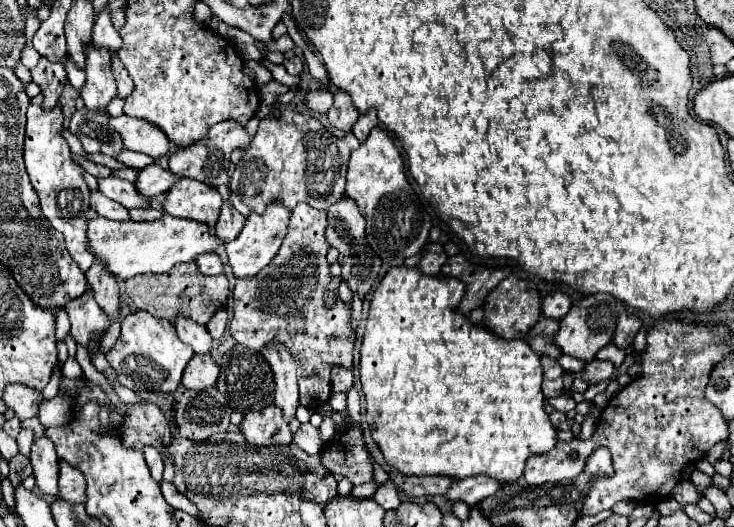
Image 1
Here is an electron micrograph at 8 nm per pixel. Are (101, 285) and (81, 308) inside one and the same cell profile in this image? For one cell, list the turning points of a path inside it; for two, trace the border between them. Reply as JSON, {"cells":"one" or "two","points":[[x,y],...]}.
{"cells":"two","points":[[89,286],[92,287],[94,297],[96,298],[96,303],[100,304],[101,310],[104,310],[105,314],[108,314],[108,317],[111,320]]}

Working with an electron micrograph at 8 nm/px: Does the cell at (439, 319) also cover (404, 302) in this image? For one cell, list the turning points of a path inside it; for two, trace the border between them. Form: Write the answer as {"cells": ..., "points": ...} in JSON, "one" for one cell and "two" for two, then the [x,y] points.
{"cells":"one","points":[[435,320]]}

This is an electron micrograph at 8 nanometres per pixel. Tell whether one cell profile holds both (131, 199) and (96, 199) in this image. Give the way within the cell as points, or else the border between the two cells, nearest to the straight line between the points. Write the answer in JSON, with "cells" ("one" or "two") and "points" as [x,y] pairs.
{"cells":"two","points":[[100,191],[108,199],[111,199],[113,202],[119,203],[121,206],[124,206],[126,207],[126,209],[129,210]]}

